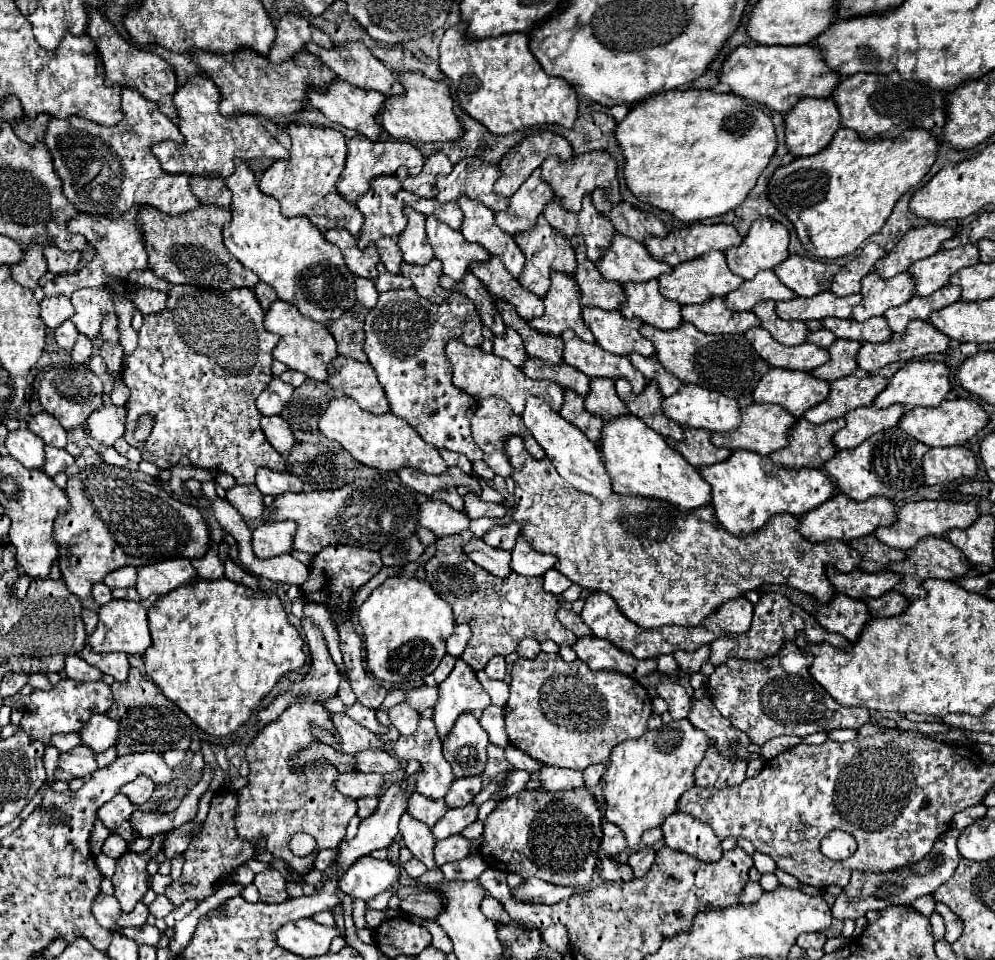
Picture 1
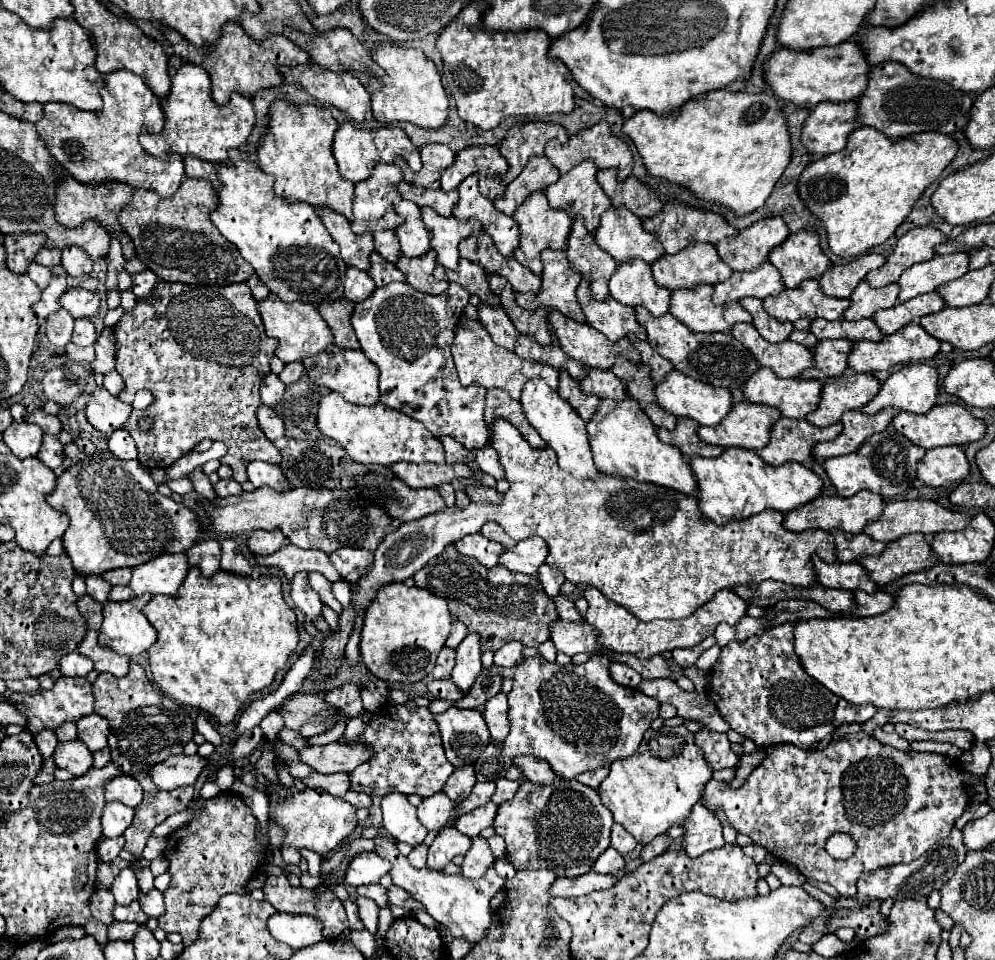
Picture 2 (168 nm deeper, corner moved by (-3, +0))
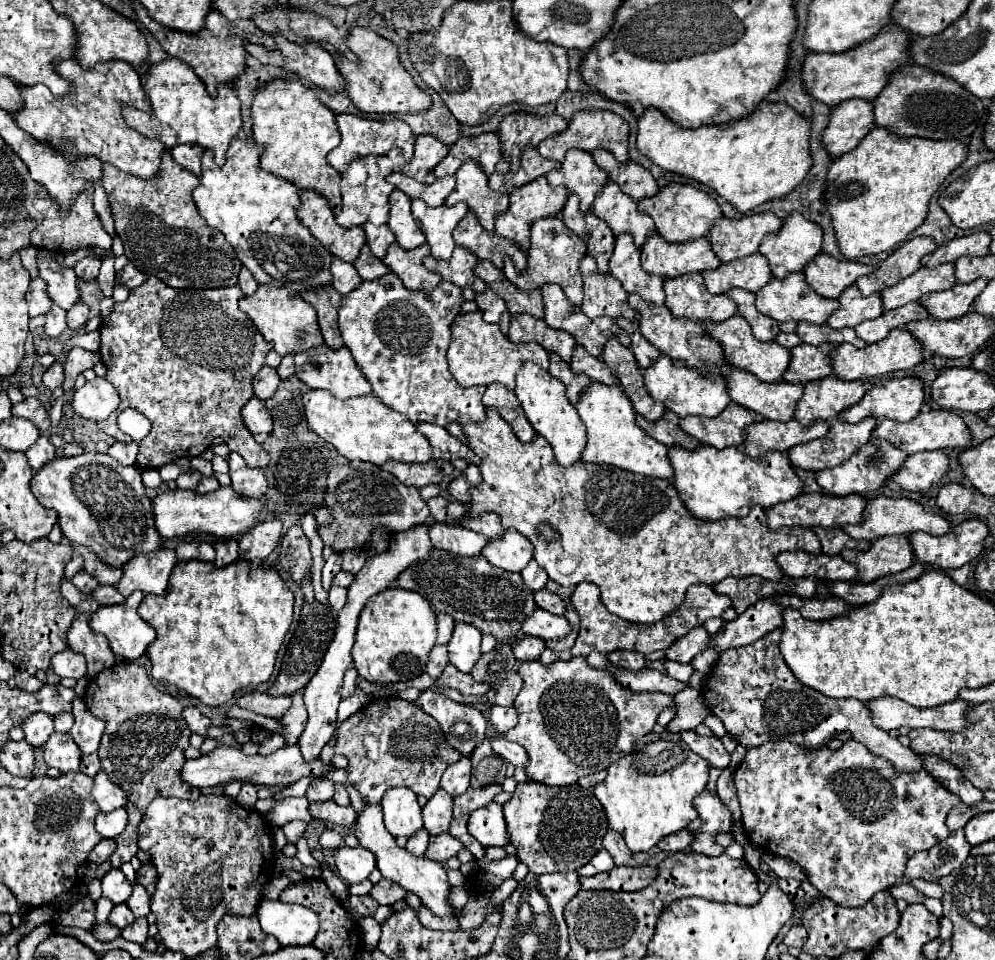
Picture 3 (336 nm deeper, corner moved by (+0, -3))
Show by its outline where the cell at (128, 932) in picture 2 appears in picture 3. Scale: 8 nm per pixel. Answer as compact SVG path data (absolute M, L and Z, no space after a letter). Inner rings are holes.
M95 923L93 927L91 927L91 935L95 937L95 939L99 939L99 941L113 941L115 937L119 937L119 929L117 927L113 927L111 923Z

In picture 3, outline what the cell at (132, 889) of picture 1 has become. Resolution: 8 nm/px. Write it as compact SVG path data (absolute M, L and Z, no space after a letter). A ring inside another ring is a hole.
M111 869L101 879L101 885L103 885L103 897L111 899L113 903L125 903L133 891L133 887L127 883L125 875L119 869Z

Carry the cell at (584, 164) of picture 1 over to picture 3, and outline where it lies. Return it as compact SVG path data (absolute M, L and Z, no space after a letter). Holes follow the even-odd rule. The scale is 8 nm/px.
M589 109L589 111L579 111L577 115L573 115L573 119L569 121L567 129L561 131L559 135L551 135L549 139L541 141L537 151L547 157L547 159L555 159L555 161L563 161L565 153L573 147L583 149L583 151L593 151L597 147L607 149L615 155L615 159L619 163L625 163L629 159L627 155L627 139L629 139L629 123L623 117L617 117L611 111L601 111L601 109Z

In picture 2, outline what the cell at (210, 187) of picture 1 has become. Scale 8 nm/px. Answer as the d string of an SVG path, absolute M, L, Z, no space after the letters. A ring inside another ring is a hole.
M184 158L184 166L186 166L186 176L188 178L208 178L214 186L214 190L220 190L220 180L218 180L218 172L214 164L208 164L200 158Z

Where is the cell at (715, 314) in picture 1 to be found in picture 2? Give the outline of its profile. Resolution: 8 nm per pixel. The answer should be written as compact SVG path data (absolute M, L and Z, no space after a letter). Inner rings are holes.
M708 284L694 288L694 292L674 290L670 314L694 332L730 332L738 322L752 322L752 316L738 302L716 306L712 292L714 288Z

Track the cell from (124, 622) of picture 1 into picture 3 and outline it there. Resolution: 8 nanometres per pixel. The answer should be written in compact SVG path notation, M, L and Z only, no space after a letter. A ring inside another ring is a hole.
M137 591L121 605L99 607L89 619L91 629L103 633L111 651L127 661L139 659L155 639L155 629L137 615L137 607L143 597L145 593Z

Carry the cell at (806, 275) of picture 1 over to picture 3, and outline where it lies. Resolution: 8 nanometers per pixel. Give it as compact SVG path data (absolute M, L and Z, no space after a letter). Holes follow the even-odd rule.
M793 213L777 233L765 235L759 253L767 257L771 273L783 279L789 273L803 271L805 265L821 253L821 239L823 231L817 223Z

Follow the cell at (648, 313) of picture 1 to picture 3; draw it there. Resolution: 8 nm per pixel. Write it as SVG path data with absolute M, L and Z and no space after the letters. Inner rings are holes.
M631 235L615 237L615 251L613 257L609 259L609 271L615 279L621 281L627 293L637 293L649 303L663 305L665 301L663 279L643 271L639 261L639 247L633 243Z

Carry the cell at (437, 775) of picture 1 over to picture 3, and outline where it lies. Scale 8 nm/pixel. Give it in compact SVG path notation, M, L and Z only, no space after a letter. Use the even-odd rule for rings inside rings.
M379 697L369 701L337 727L335 737L333 749L337 755L345 755L349 765L321 777L333 783L353 783L365 803L379 803L383 793L397 785L409 787L417 795L431 797L439 789L443 771L461 759L461 753L445 743L445 733L439 723L415 703L399 697Z

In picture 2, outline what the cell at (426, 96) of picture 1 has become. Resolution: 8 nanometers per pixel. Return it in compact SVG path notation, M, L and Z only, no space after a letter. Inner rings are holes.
M392 44L378 46L374 52L374 60L386 72L384 78L370 78L368 82L368 90L372 94L372 112L378 122L410 122L414 126L432 130L446 126L450 102L432 60L428 60L416 48L400 48Z

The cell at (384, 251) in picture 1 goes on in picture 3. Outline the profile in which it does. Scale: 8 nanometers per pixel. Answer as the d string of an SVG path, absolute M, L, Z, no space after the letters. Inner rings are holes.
M365 223L363 225L365 235L367 235L367 245L371 247L371 253L375 257L383 257L387 247L395 241L395 235L391 233L391 229L387 225L373 225L373 223Z

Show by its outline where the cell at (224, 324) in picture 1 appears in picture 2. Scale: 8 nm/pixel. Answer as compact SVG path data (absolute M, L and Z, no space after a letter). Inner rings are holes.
M158 282L158 298L152 302L138 300L132 314L124 314L116 324L116 370L124 378L126 388L120 392L120 400L126 404L134 402L138 390L150 390L154 402L144 410L132 410L128 422L122 426L136 442L138 462L146 468L168 468L180 456L188 454L200 440L220 440L226 444L228 452L220 458L234 470L234 478L244 484L248 482L246 466L252 460L262 460L270 464L280 464L280 450L264 436L258 426L256 410L260 408L260 386L264 376L270 372L270 360L278 342L268 338L264 332L262 318L258 314L258 300L252 296L248 284L230 286L186 286ZM144 416L154 418L150 432L138 430L138 420Z

